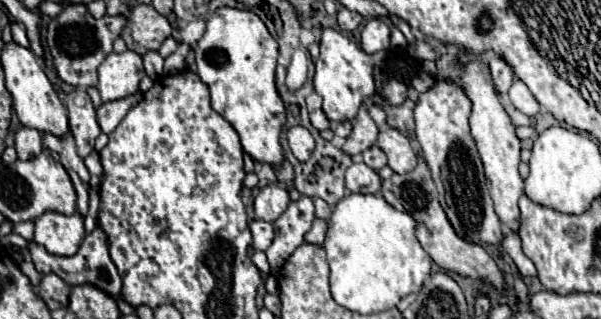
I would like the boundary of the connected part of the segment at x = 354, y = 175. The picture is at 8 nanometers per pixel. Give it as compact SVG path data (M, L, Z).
M351 164L345 172L345 184L349 192L377 194L381 190L379 174L367 164Z

